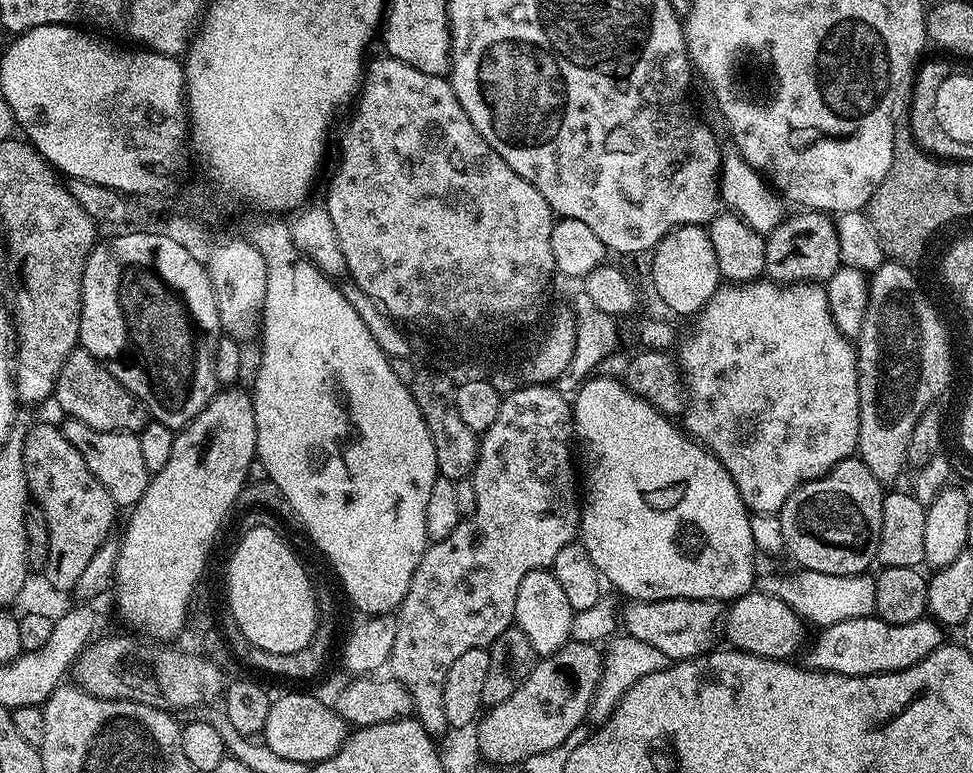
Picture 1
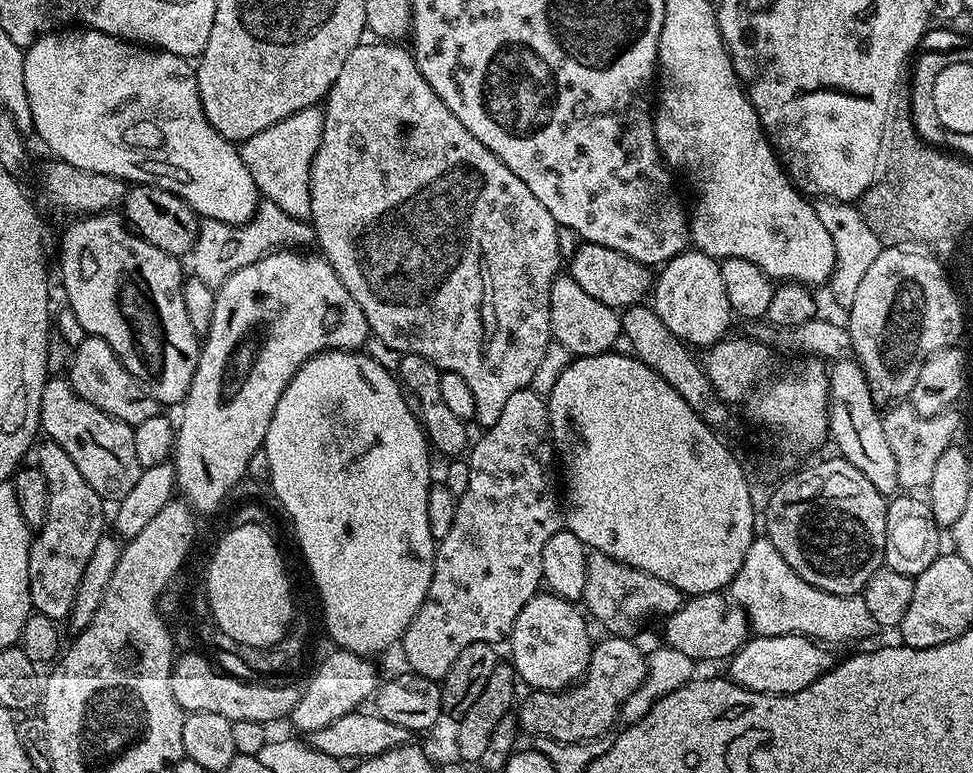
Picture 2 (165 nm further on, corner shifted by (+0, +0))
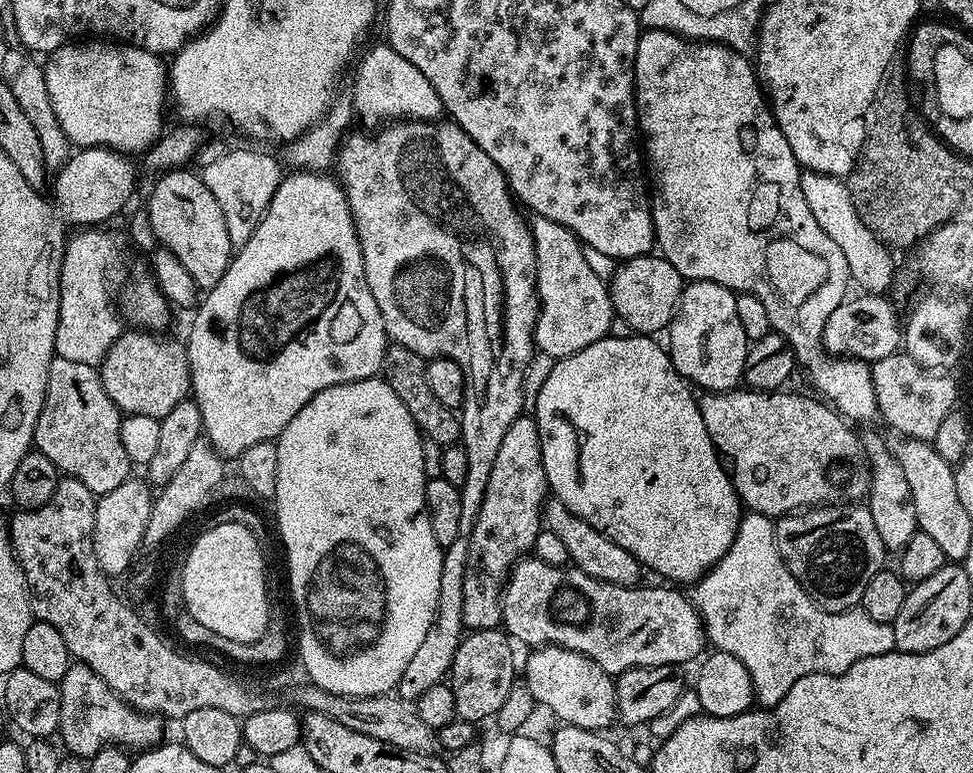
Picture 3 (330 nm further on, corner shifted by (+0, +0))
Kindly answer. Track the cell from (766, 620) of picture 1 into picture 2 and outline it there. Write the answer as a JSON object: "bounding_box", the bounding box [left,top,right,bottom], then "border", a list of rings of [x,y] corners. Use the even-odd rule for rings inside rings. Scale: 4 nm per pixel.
{"bounding_box":[663,592,750,661],"border":[[[707,592],[705,596],[685,599],[684,604],[664,621],[663,643],[674,652],[680,652],[689,661],[727,661],[750,638],[748,615],[739,604],[720,592]]]}

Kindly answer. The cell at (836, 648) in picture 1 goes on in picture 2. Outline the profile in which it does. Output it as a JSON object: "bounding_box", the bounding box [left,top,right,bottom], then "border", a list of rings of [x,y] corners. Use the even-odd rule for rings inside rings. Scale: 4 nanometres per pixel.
{"bounding_box":[727,634,834,696],"border":[[[782,634],[781,636],[753,635],[727,661],[727,679],[746,690],[754,690],[771,696],[790,696],[798,690],[806,690],[820,676],[826,675],[834,666],[833,649],[809,636]]]}

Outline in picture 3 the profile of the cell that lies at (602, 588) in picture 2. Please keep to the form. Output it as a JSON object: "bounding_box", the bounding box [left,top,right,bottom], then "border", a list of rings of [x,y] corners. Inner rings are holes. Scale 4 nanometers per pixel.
{"bounding_box":[542,498,642,588],"border":[[[552,498],[545,503],[542,524],[547,531],[558,534],[558,538],[562,538],[569,561],[586,574],[590,574],[590,578],[598,578],[602,582],[610,582],[614,586],[627,588],[637,587],[641,583],[642,566],[634,558],[634,554],[630,554],[630,550],[622,550],[618,542],[594,530],[590,522],[582,522],[582,518],[570,514],[570,510],[566,510],[566,506],[562,506],[560,500]]]}

